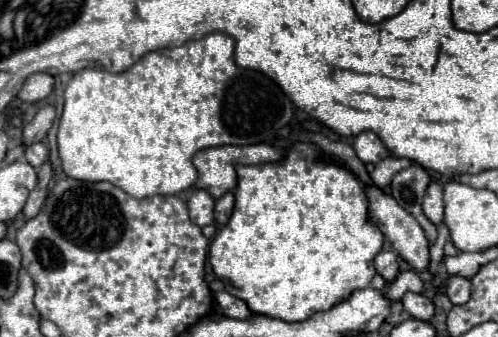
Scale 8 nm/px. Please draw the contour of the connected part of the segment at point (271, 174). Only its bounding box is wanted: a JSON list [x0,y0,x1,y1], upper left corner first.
[210,141,384,321]

